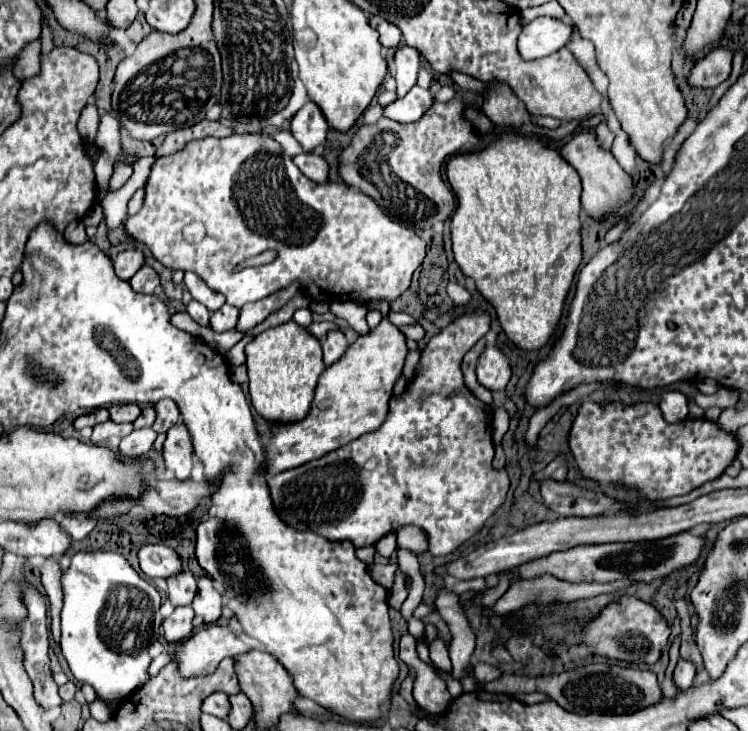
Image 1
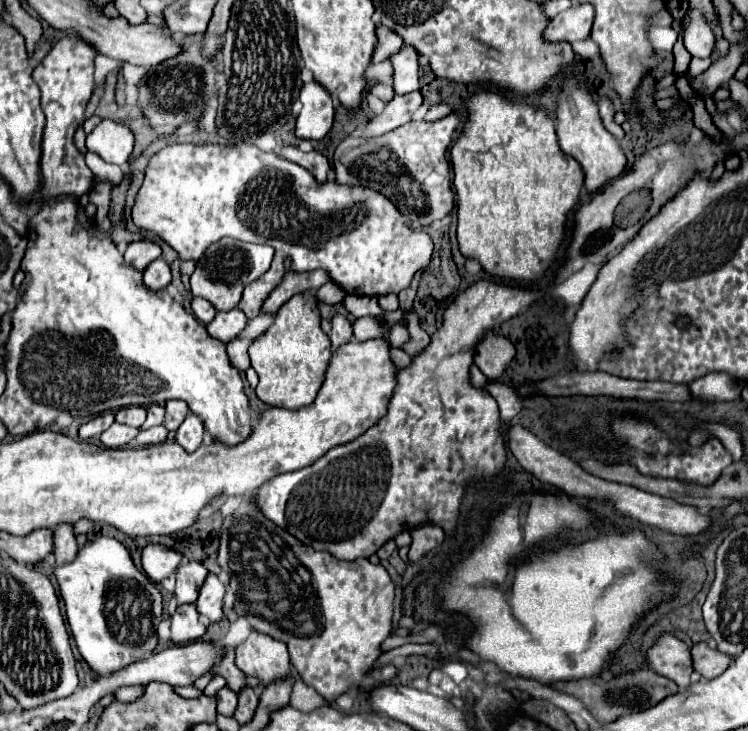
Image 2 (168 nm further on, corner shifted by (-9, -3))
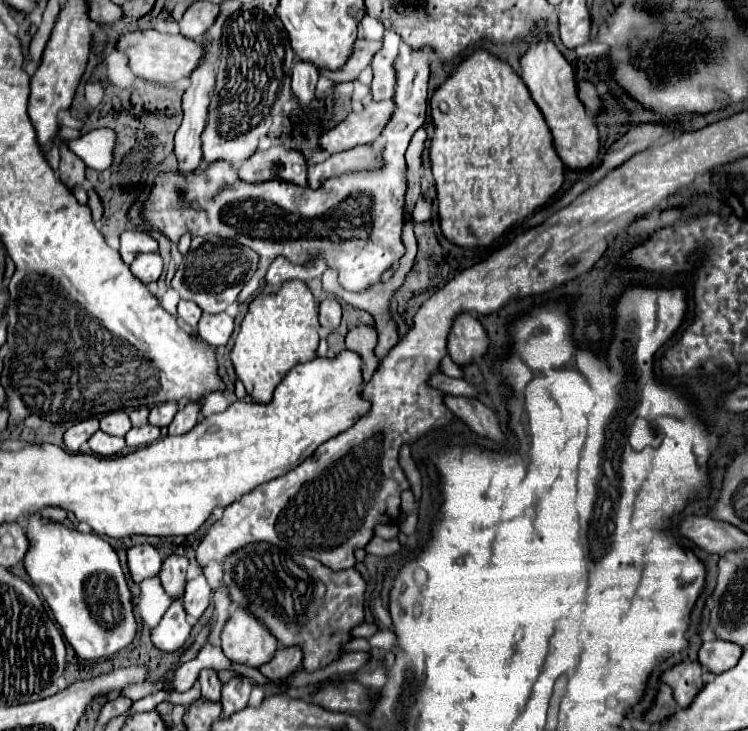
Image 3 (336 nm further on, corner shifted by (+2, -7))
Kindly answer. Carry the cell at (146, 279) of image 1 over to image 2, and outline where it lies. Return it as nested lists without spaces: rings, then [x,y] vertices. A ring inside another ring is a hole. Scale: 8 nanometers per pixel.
[[[158,258],[144,270],[144,284],[150,290],[162,290],[170,284],[170,266]]]

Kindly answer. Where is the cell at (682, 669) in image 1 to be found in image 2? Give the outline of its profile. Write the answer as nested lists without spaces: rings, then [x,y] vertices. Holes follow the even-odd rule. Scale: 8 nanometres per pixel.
[[[708,644],[692,646],[692,668],[706,680],[720,676],[730,666],[730,662],[732,662],[730,656],[724,656],[722,652],[714,652],[714,648],[710,648]]]

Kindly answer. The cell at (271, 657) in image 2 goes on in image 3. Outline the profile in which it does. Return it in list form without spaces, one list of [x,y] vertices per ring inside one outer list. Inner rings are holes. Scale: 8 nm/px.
[[[237,606],[227,618],[221,640],[223,652],[229,660],[251,668],[259,668],[261,664],[269,662],[279,648],[279,642],[269,628],[243,606]]]

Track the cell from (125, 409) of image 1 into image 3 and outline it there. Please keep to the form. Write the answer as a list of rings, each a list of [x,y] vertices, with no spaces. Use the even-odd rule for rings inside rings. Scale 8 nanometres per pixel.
[[[109,412],[101,418],[101,430],[111,436],[125,436],[131,430],[131,420],[125,412]]]

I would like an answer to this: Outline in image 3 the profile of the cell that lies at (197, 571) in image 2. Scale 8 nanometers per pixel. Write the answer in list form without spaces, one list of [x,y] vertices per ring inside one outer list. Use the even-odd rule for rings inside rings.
[[[171,554],[163,560],[163,568],[159,572],[159,578],[161,578],[161,584],[163,584],[163,590],[175,600],[179,596],[183,596],[183,590],[185,590],[185,574],[187,574],[187,566],[189,566],[189,560],[185,556],[177,556],[177,554]]]

